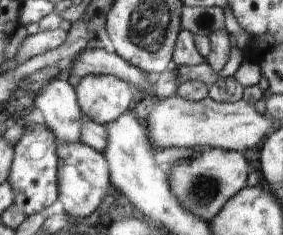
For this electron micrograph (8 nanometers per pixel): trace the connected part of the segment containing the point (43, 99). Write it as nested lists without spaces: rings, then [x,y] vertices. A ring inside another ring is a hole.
[[[66,77],[54,79],[37,92],[35,108],[44,115],[60,143],[84,143],[84,118],[86,113],[80,104],[78,89]]]

